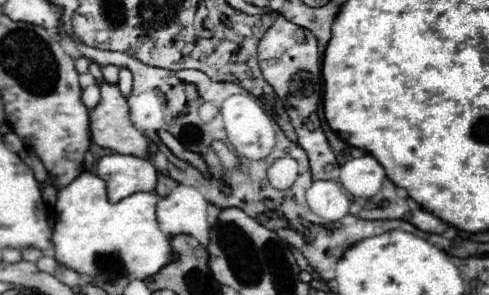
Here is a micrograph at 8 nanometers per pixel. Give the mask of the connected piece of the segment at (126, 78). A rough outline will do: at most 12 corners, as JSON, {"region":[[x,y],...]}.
{"region":[[120,68],[118,88],[124,96],[132,92],[132,72]]}

